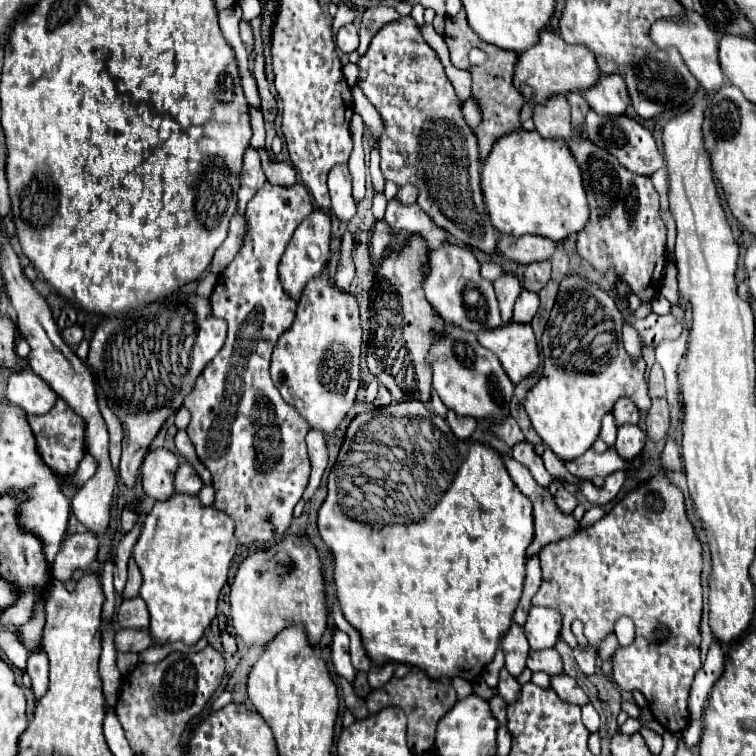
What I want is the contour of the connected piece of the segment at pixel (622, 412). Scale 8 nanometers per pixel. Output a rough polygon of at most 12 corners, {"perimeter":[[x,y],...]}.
{"perimeter":[[620,398],[612,416],[616,426],[638,424],[640,412],[628,398]]}

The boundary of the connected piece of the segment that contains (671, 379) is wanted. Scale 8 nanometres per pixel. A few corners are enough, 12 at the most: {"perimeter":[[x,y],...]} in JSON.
{"perimeter":[[688,329],[678,340],[656,346],[656,362],[666,376],[670,431],[681,427],[678,362],[686,350]]}

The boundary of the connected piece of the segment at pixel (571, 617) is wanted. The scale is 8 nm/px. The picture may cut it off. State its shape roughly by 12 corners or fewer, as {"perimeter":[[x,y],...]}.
{"perimeter":[[668,476],[540,552],[534,606],[672,734],[700,662],[702,542]]}

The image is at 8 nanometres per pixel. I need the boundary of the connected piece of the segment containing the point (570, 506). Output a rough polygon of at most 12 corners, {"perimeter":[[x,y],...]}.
{"perimeter":[[564,488],[554,494],[564,514],[576,508],[576,496]]}

